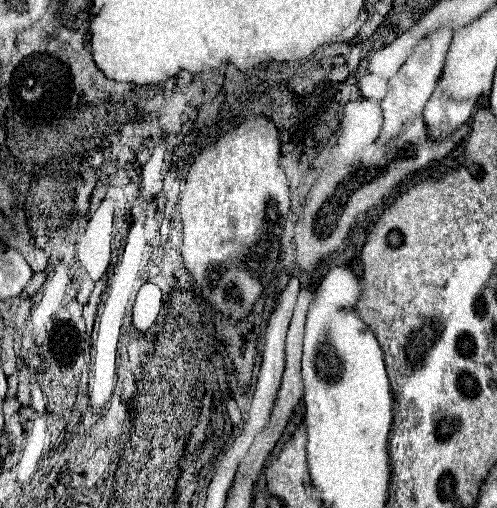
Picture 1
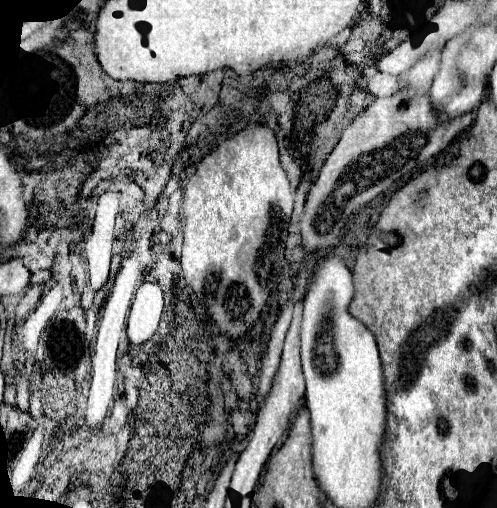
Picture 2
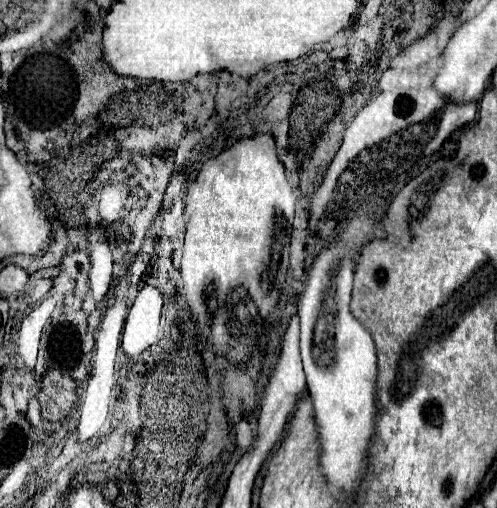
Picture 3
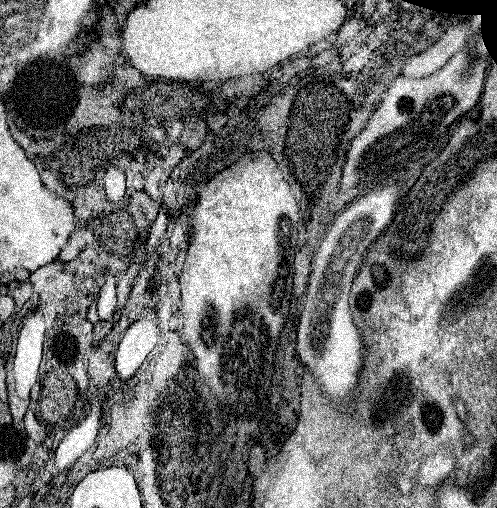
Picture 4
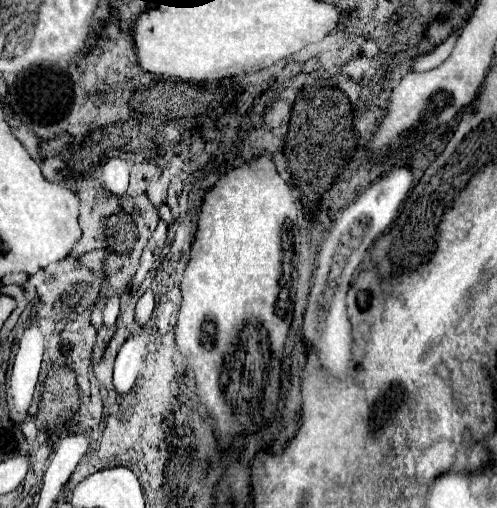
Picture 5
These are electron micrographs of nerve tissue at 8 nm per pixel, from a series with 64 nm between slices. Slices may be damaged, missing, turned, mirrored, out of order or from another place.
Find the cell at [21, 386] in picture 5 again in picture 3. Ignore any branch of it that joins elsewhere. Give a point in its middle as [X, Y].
[28, 338]

